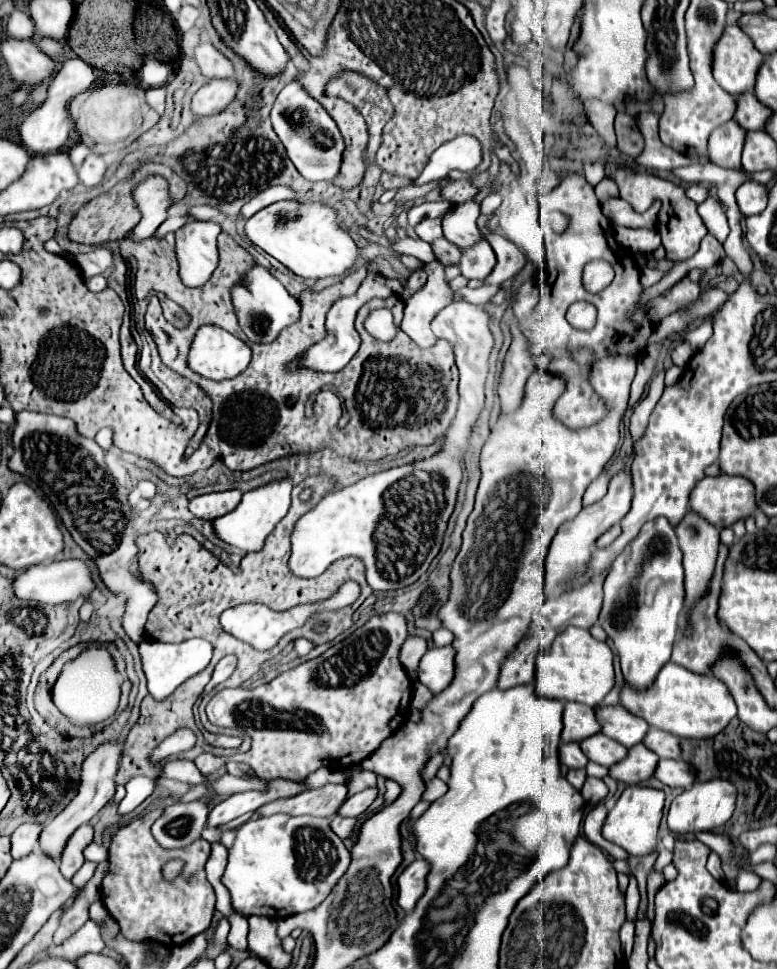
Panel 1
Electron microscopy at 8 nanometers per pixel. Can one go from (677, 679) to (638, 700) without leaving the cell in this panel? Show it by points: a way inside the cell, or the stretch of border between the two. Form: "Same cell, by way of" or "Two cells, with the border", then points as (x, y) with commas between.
Same cell, by way of (664, 697)

